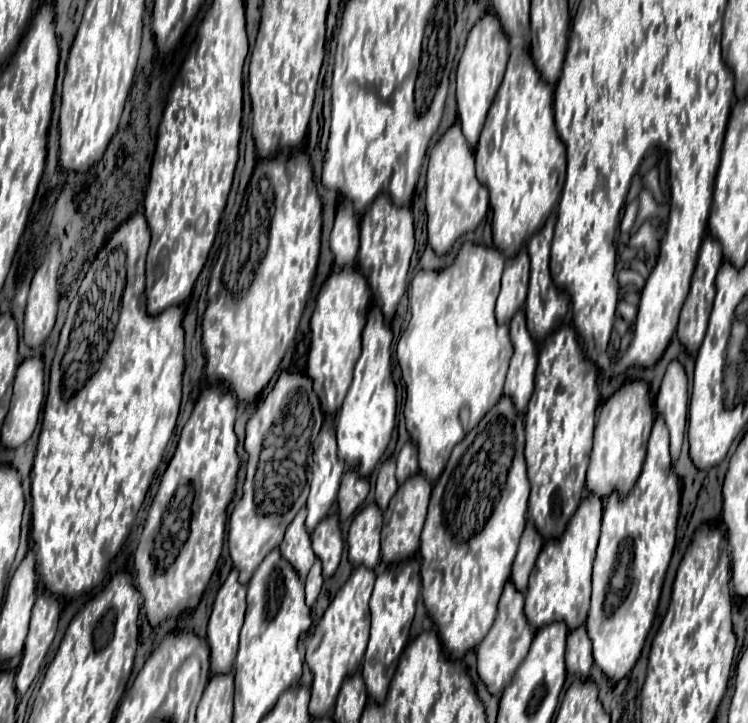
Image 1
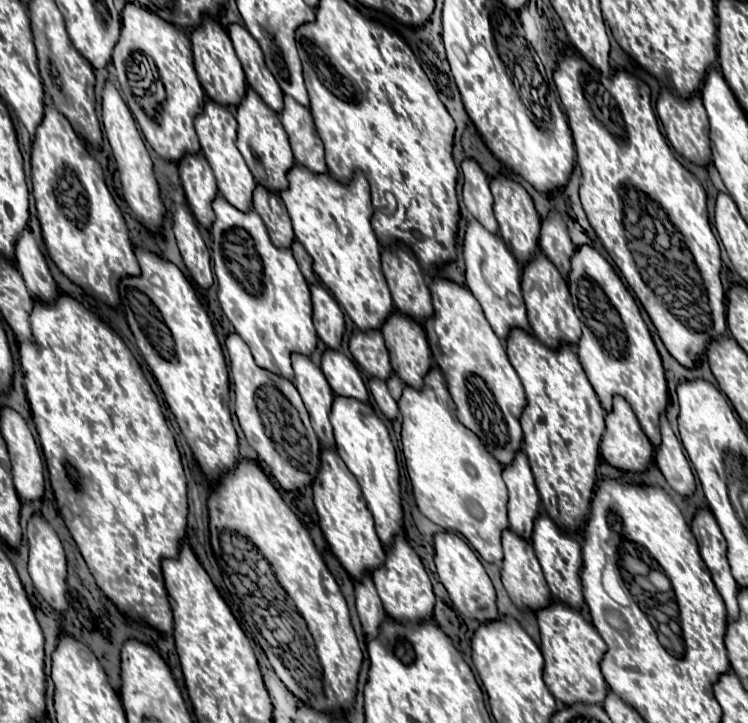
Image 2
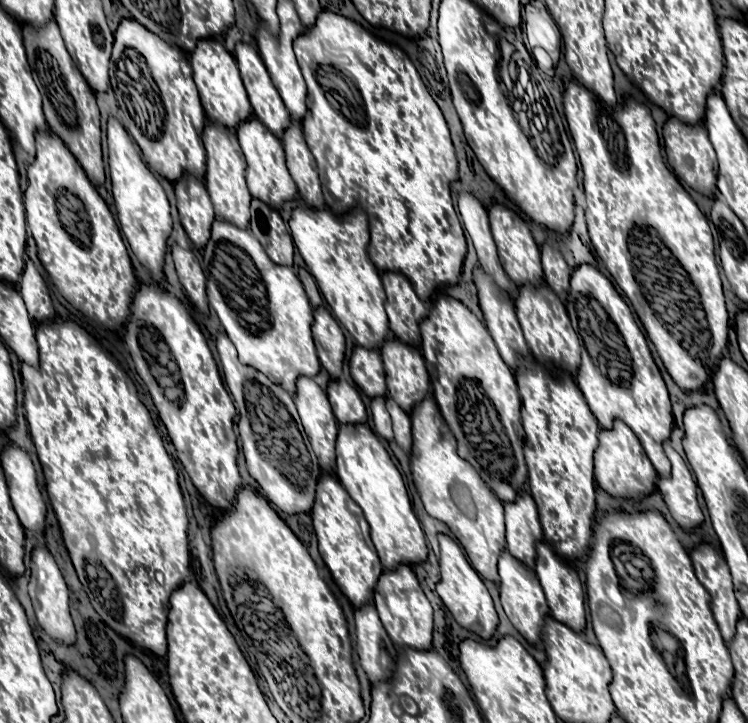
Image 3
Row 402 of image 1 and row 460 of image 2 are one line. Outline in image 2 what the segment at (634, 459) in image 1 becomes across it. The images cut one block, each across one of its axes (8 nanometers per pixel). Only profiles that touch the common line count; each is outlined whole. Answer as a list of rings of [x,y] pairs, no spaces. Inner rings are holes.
[[[614,396],[614,410],[606,414],[606,432],[600,442],[602,460],[624,472],[646,472],[654,458],[654,446],[644,436],[630,404],[622,396]]]

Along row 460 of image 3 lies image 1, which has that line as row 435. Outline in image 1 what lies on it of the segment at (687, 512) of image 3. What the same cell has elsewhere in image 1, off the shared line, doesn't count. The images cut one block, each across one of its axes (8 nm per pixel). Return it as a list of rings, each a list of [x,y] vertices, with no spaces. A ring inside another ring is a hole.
[[[678,360],[670,362],[666,376],[662,380],[660,392],[656,396],[656,412],[666,420],[670,430],[670,452],[672,462],[678,460],[680,448],[684,442],[686,432],[686,418],[688,418],[688,378]]]

